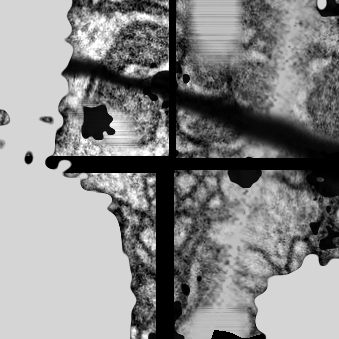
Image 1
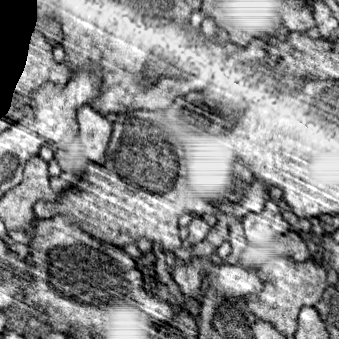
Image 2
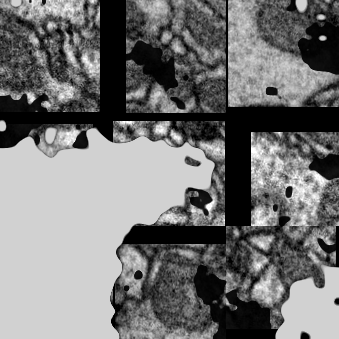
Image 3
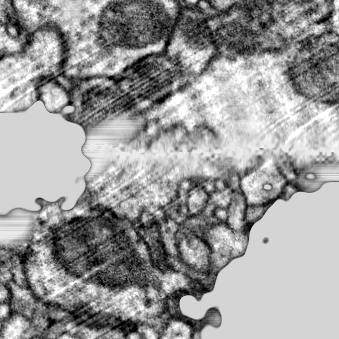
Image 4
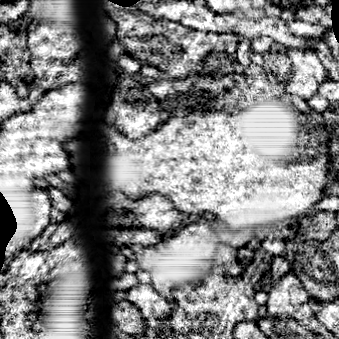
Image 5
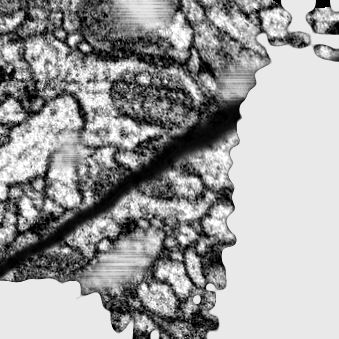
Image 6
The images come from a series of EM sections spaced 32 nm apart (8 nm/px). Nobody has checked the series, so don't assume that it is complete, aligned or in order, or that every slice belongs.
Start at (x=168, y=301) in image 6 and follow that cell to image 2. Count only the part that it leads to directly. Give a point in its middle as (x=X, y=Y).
(x=189, y=278)

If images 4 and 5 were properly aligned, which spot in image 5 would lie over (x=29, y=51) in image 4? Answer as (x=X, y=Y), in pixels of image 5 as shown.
(x=40, y=112)

